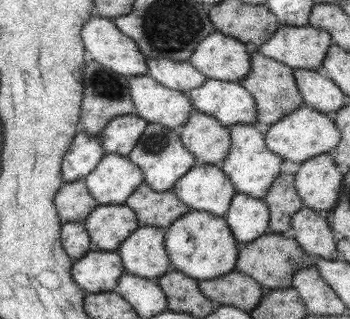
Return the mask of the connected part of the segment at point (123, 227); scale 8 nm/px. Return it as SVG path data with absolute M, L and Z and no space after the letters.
M97 205L83 221L89 233L90 250L117 251L119 245L137 227L130 208L123 205Z

